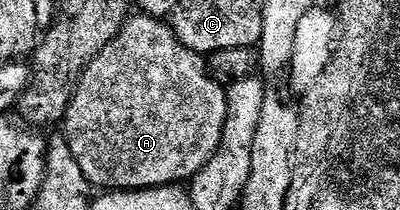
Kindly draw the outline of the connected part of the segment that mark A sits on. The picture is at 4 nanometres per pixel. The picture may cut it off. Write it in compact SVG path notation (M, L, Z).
M147 16L129 17L121 28L120 34L94 60L80 75L75 91L72 95L72 103L68 106L68 111L64 114L62 123L62 133L64 139L70 144L70 152L74 152L74 160L78 160L78 168L86 176L86 180L93 186L101 186L99 189L104 192L119 192L121 190L153 190L155 186L170 186L183 183L185 180L191 180L208 161L214 156L216 150L220 147L220 138L223 136L223 126L227 118L227 100L225 98L225 87L219 86L208 73L208 64L205 55L196 54L190 48L182 45L176 34L169 28L165 22L159 18L150 18Z

